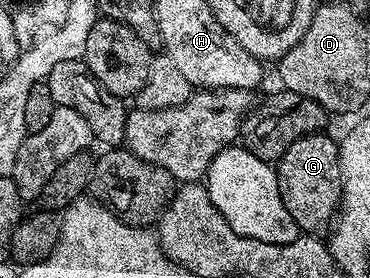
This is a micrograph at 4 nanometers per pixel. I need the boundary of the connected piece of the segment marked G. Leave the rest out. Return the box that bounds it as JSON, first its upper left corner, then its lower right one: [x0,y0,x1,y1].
[275,134,341,237]

